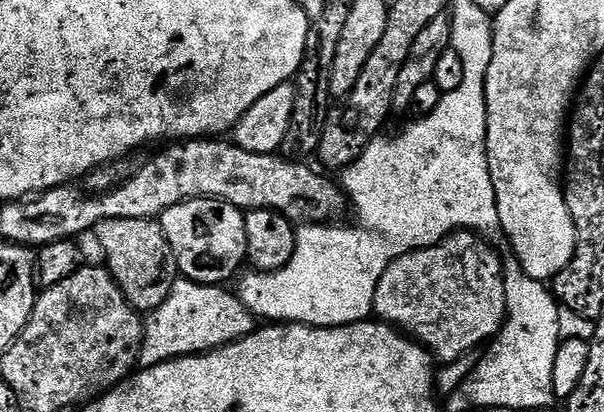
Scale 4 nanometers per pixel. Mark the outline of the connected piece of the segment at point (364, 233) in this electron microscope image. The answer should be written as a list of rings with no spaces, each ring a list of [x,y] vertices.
[[[461,83],[461,87],[457,87],[457,91],[440,96],[439,106],[434,111],[415,120],[419,121],[413,122],[404,133],[399,133],[396,137],[385,137],[385,135],[375,137],[365,146],[360,157],[342,170],[341,189],[349,198],[350,208],[351,205],[355,208],[355,217],[359,220],[359,226],[356,229],[338,229],[335,223],[303,225],[295,234],[293,257],[289,259],[289,263],[285,263],[285,267],[274,269],[271,273],[248,272],[248,277],[239,285],[239,291],[237,289],[237,297],[256,319],[263,320],[264,317],[264,322],[267,323],[294,323],[296,325],[310,325],[317,329],[328,329],[338,325],[352,325],[358,321],[366,321],[373,313],[375,288],[381,275],[385,275],[387,268],[401,255],[411,253],[414,249],[424,249],[430,245],[436,245],[439,241],[445,240],[451,233],[470,231],[476,235],[487,235],[490,229],[493,231],[499,229],[495,188],[491,182],[491,172],[487,162],[487,100],[485,99],[485,91],[479,93],[479,89],[471,89],[471,85]]]

